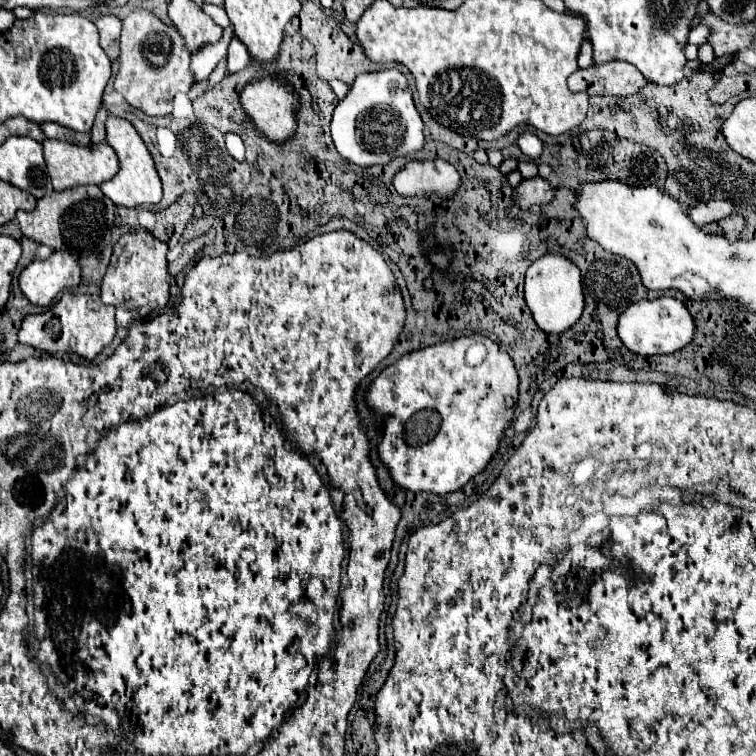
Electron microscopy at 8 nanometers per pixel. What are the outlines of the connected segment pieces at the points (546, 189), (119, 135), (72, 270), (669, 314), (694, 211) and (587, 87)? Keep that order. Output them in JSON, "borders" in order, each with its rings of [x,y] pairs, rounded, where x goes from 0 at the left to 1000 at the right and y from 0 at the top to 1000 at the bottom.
{"borders":[[[[709,233],[701,238],[693,238],[685,249],[680,249],[680,265],[690,278],[701,278],[704,272],[728,270],[733,265],[733,249],[725,238]]],[[[146,153],[140,159],[140,175],[143,175],[143,190],[153,198],[156,209],[159,209],[159,228],[156,233],[151,233],[146,241],[135,243],[135,254],[153,270],[153,272],[185,272],[185,270],[209,270],[214,265],[214,246],[212,246],[212,235],[204,220],[204,212],[198,206],[198,198],[193,196],[188,180],[183,177],[183,172],[164,156],[156,153]]],[[[69,333],[61,344],[40,347],[26,362],[32,392],[50,405],[66,405],[69,397],[108,373],[106,352],[90,333]]],[[[868,394],[868,397],[847,397],[844,402],[833,402],[820,415],[817,423],[817,444],[825,458],[849,471],[870,471],[870,468],[889,468],[918,450],[918,423],[910,407],[892,394]]],[[[939,265],[939,267],[926,267],[923,272],[913,275],[910,278],[910,286],[913,291],[921,296],[921,299],[934,299],[934,296],[942,296],[942,294],[952,294],[963,286],[968,286],[971,280],[976,280],[976,275],[968,270],[968,267],[950,267],[950,265]]],[[[833,82],[788,85],[775,93],[762,93],[751,116],[757,122],[775,122],[778,127],[836,127],[854,116],[857,106]]]]}

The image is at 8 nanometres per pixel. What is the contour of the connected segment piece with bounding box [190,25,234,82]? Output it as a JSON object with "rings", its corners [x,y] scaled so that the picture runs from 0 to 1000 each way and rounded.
{"rings":[[[304,33],[296,38],[291,58],[272,61],[272,63],[267,63],[267,69],[262,69],[262,74],[254,74],[251,93],[254,93],[257,108],[267,108],[267,106],[272,106],[272,103],[280,98],[280,93],[286,90],[286,85],[291,82],[291,77],[296,77],[296,71],[299,71],[299,58],[304,56],[308,46],[308,34]]]}

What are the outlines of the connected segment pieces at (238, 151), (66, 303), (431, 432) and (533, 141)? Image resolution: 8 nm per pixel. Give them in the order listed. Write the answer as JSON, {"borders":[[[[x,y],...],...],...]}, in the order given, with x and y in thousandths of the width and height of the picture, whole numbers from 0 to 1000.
{"borders":[[[[299,177],[299,196],[302,196],[304,206],[312,214],[320,214],[323,212],[323,190],[320,190],[320,183],[315,183],[312,177]]],[[[85,386],[63,413],[32,421],[24,439],[24,452],[63,468],[85,466],[101,468],[111,476],[124,476],[140,458],[148,455],[151,444],[153,444],[151,407],[140,407],[130,399],[122,399],[116,392],[95,392]]],[[[616,444],[542,466],[503,492],[489,519],[513,550],[503,585],[503,606],[516,619],[521,638],[542,651],[571,651],[585,656],[608,648],[619,635],[640,624],[661,598],[669,566],[677,558],[685,511],[688,503],[677,474],[640,444]]],[[[704,175],[690,177],[685,183],[684,190],[688,193],[688,198],[693,201],[693,206],[714,206],[714,185]]]]}

